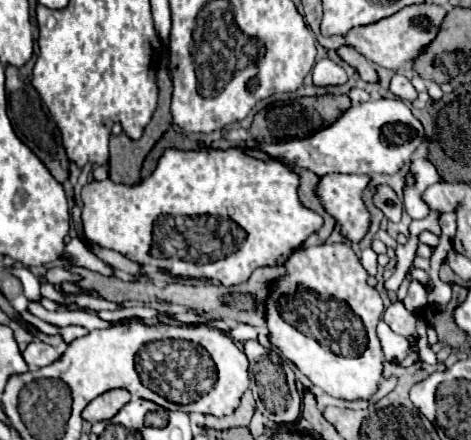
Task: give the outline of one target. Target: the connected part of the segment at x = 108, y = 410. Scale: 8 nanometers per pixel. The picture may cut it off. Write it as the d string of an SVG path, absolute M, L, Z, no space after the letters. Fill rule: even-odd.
M126 389L106 391L86 405L86 409L82 411L82 417L90 423L112 419L128 401L130 401L130 393Z

